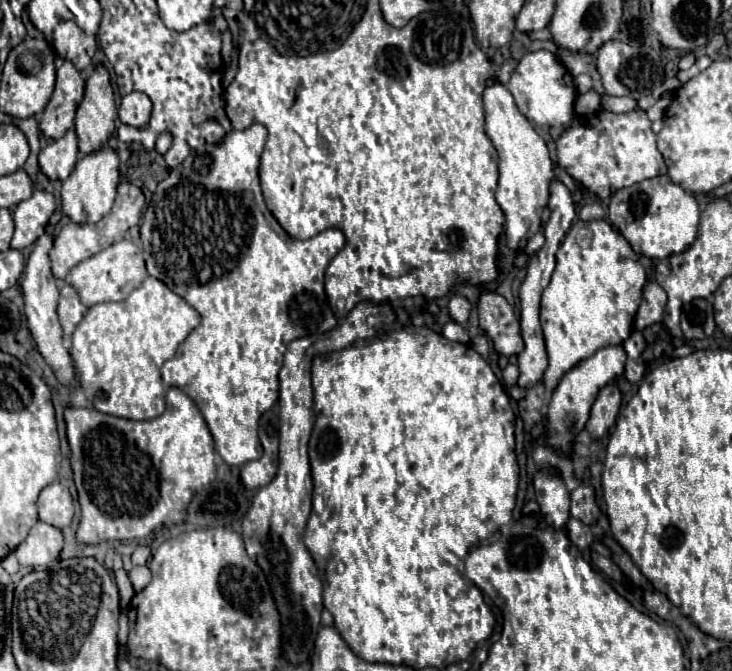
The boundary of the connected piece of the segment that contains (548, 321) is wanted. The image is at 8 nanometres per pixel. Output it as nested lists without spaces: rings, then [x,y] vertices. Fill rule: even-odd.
[[[578,220],[570,228],[556,252],[552,280],[542,292],[540,322],[550,360],[544,372],[546,390],[554,392],[562,376],[578,362],[604,346],[622,344],[632,334],[644,284],[646,272],[636,252],[608,220]]]

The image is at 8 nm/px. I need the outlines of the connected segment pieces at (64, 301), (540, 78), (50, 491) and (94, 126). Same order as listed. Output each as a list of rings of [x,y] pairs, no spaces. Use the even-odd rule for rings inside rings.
[[[64,284],[60,288],[58,318],[60,318],[60,324],[62,324],[62,330],[64,330],[66,338],[76,330],[76,326],[80,324],[84,314],[86,314],[86,306],[80,302],[78,294],[68,284]]]
[[[536,50],[530,54],[524,54],[516,70],[512,72],[512,78],[508,82],[508,90],[512,92],[518,110],[534,124],[538,126],[556,126],[562,128],[574,118],[574,98],[576,98],[576,86],[570,76],[570,72],[564,68],[562,62],[554,58],[548,50]]]
[[[60,482],[46,486],[38,498],[38,514],[40,514],[40,520],[50,526],[56,526],[56,528],[68,526],[74,516],[72,496],[68,488],[62,486]]]
[[[100,64],[85,81],[84,96],[76,110],[76,136],[78,150],[90,154],[102,148],[112,132],[116,131],[118,118],[114,92],[108,70]]]

